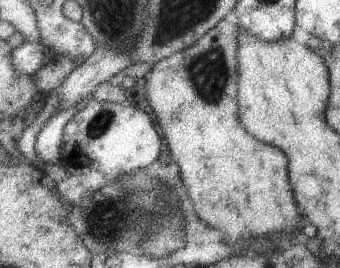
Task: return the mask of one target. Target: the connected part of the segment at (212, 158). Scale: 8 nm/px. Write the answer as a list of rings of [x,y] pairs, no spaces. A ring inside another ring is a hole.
[[[223,18],[215,28],[209,30],[207,34],[197,44],[193,44],[191,48],[176,52],[163,60],[160,60],[154,67],[145,75],[146,78],[146,92],[149,102],[149,106],[156,114],[156,118],[159,120],[159,125],[162,128],[167,140],[169,140],[169,146],[171,146],[171,152],[173,152],[173,158],[177,160],[177,164],[181,166],[183,170],[183,178],[185,178],[185,184],[189,186],[189,196],[193,200],[193,211],[197,210],[195,214],[203,219],[207,224],[213,224],[217,230],[223,233],[223,242],[227,244],[237,244],[237,242],[243,242],[245,246],[249,246],[249,240],[257,240],[257,238],[265,238],[265,234],[269,232],[275,232],[277,230],[287,230],[289,232],[295,232],[299,230],[299,206],[295,202],[295,196],[293,196],[293,188],[289,184],[289,158],[287,154],[277,148],[277,146],[271,146],[271,144],[265,144],[257,138],[253,138],[239,122],[239,116],[237,116],[237,88],[239,88],[240,82],[240,31],[241,26],[227,22]]]

